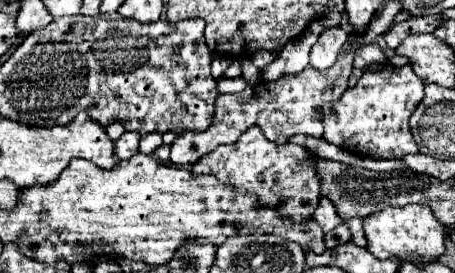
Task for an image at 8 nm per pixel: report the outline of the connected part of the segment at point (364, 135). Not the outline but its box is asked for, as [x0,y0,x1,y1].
[322,66,424,158]

